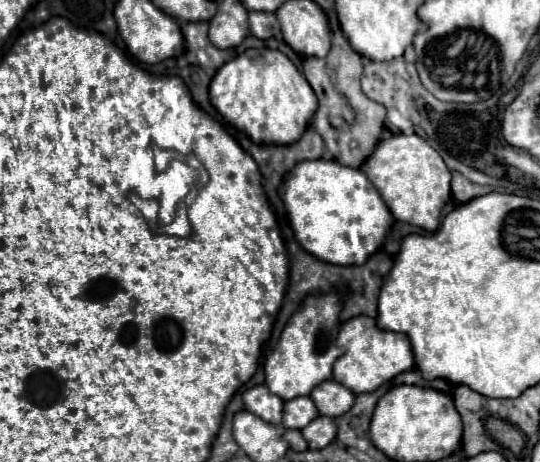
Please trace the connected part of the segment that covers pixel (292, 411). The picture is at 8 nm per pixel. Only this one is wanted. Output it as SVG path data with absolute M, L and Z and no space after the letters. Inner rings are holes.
M295 397L283 407L283 427L285 429L303 429L309 421L317 417L315 403L311 397Z

